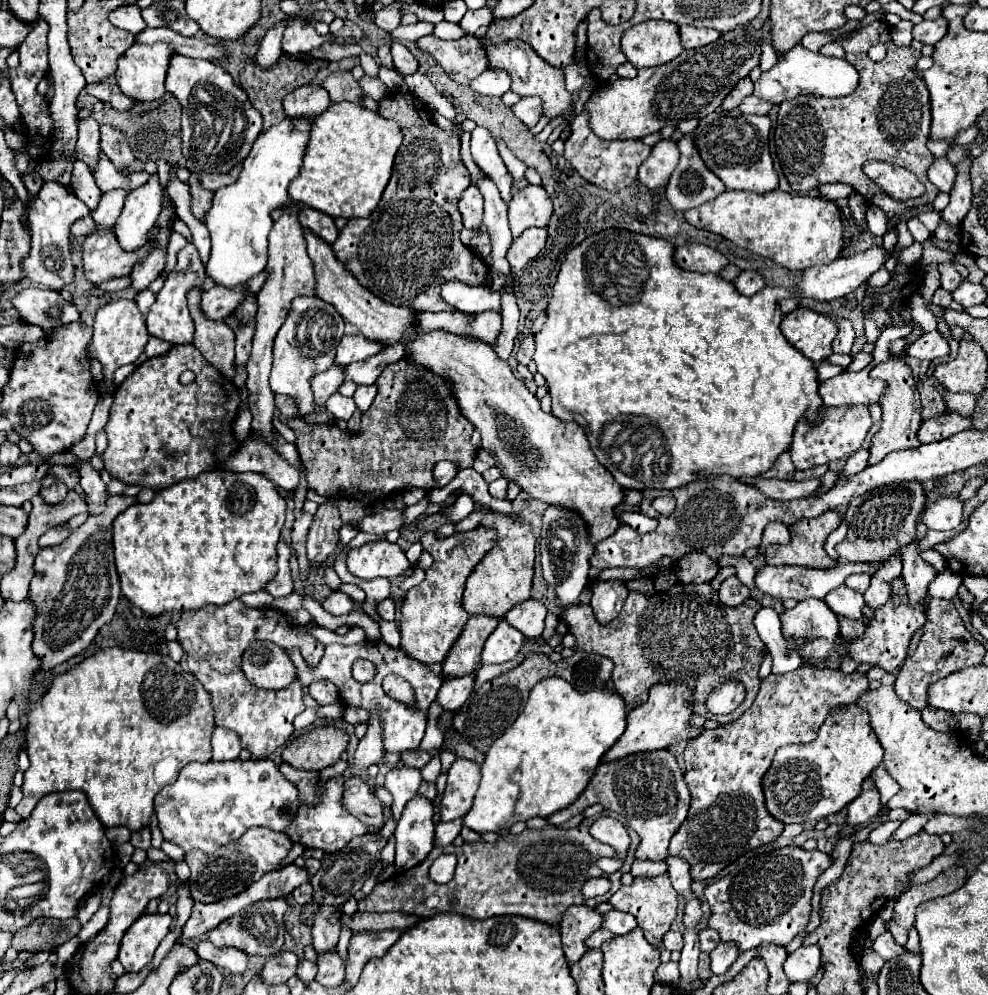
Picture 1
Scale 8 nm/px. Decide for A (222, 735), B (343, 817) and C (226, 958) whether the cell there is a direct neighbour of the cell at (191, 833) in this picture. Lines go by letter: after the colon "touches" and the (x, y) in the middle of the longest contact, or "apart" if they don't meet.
A: touches (226, 760)
B: touches (297, 794)
C: apart

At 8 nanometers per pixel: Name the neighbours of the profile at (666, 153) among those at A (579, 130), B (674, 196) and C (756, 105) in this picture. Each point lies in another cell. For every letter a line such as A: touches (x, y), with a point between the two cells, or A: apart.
A: touches (641, 163)
B: touches (677, 165)
C: apart

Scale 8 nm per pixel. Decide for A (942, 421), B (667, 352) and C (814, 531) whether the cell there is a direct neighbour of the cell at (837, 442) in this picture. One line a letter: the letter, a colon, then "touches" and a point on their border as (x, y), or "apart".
A: apart
B: touches (802, 418)
C: apart

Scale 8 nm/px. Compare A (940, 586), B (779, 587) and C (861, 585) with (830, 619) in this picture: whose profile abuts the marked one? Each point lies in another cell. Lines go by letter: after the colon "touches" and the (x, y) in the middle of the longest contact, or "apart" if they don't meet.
A: apart
B: touches (812, 597)
C: apart

